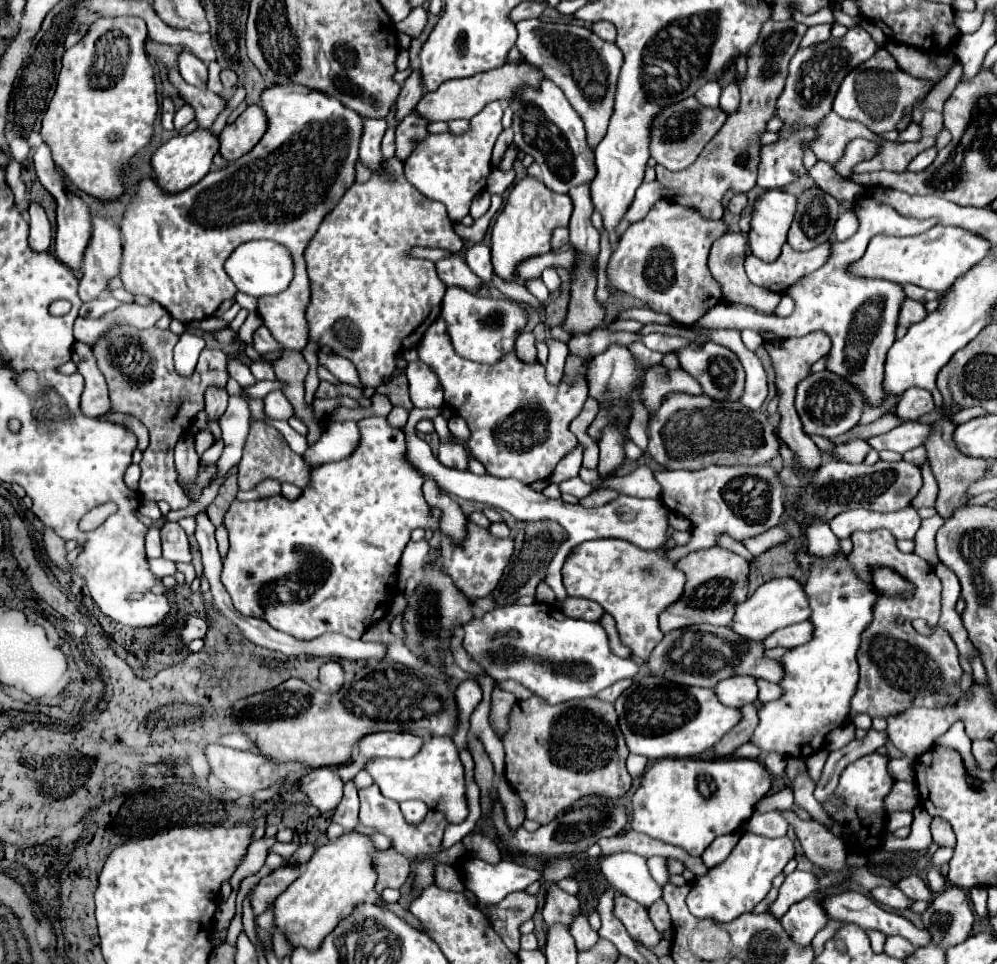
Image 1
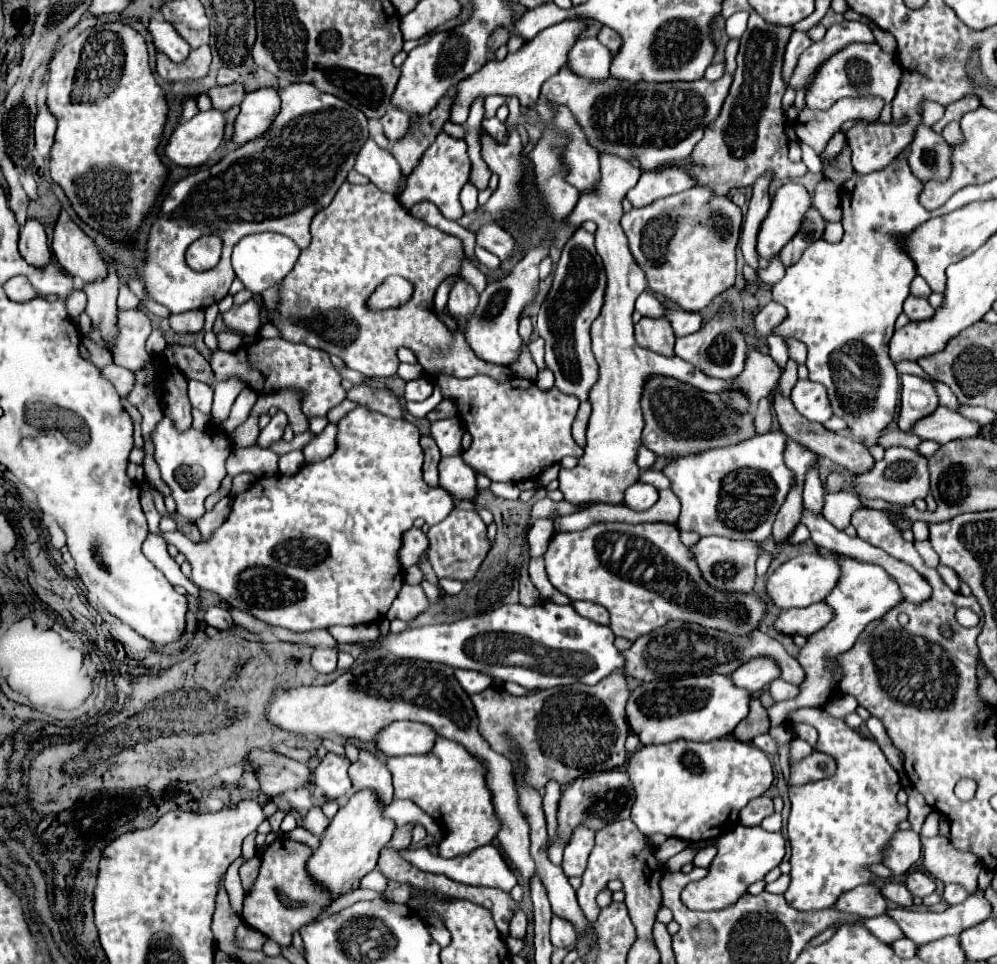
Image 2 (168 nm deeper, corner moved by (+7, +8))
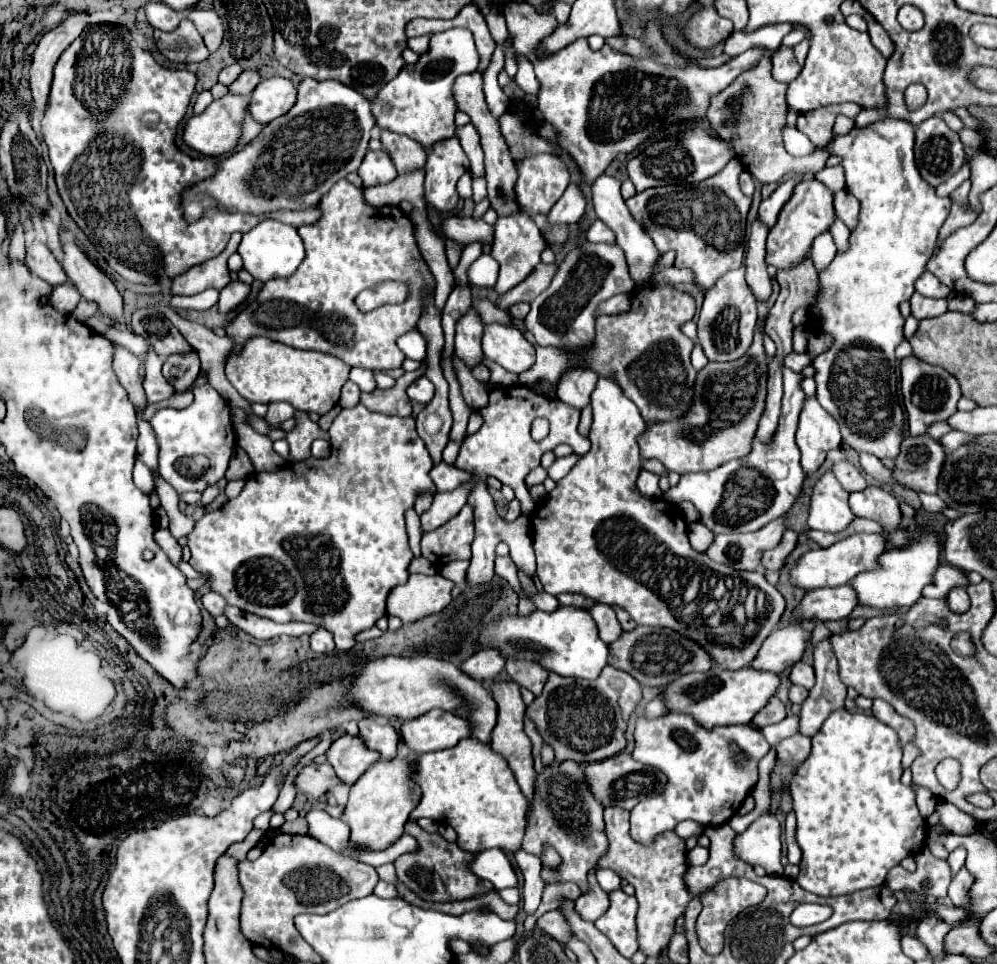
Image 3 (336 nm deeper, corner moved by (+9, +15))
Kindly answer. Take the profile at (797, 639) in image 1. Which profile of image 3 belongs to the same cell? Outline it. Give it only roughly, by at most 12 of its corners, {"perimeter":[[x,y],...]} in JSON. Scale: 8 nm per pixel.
{"perimeter":[[845,584],[807,592],[795,616],[843,620],[859,604]]}

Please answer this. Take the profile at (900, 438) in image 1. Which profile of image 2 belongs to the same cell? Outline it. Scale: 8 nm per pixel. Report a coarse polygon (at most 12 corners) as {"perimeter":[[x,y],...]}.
{"perimeter":[[939,405],[909,433],[939,445],[979,435],[979,423]]}

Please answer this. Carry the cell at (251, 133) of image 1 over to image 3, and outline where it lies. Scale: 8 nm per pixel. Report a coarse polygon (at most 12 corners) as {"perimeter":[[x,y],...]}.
{"perimeter":[[267,78],[251,94],[251,116],[269,124],[297,100],[297,84]]}

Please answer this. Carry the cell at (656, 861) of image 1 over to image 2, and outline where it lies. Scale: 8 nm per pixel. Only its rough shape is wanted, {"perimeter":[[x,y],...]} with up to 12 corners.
{"perimeter":[[667,839],[657,851],[655,859],[667,863],[673,855],[683,851],[683,839]]}

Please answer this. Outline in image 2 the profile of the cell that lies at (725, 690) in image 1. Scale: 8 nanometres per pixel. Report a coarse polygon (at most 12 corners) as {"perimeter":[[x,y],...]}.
{"perimeter":[[751,659],[729,675],[749,693],[777,677],[771,659]]}

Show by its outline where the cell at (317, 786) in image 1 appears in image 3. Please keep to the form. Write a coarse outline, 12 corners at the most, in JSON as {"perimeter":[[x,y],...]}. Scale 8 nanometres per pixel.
{"perimeter":[[341,736],[327,762],[345,784],[355,784],[379,760],[359,736]]}

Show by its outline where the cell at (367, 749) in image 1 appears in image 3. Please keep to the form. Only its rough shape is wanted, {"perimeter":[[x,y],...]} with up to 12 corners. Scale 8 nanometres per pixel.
{"perimeter":[[431,710],[401,726],[415,754],[453,748],[473,724]]}

